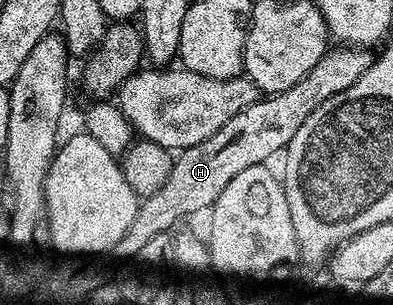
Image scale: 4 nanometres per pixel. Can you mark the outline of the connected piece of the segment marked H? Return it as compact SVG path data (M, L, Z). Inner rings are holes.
M332 48L328 53L294 84L294 88L286 88L286 92L269 94L260 101L250 104L250 108L242 108L234 120L226 120L214 136L210 136L203 144L194 144L190 148L179 151L175 155L173 170L162 188L154 190L139 199L134 221L122 240L118 240L114 253L120 258L135 259L136 254L146 244L146 240L154 240L154 236L167 234L173 228L172 210L204 210L207 211L222 196L222 188L230 184L230 180L242 168L250 168L267 163L267 158L279 155L294 140L294 132L302 128L306 116L318 108L318 104L326 104L330 96L338 92L346 92L350 84L372 67L373 51L368 48Z

